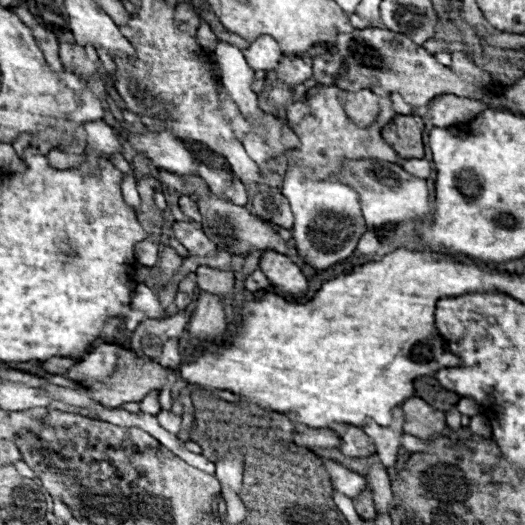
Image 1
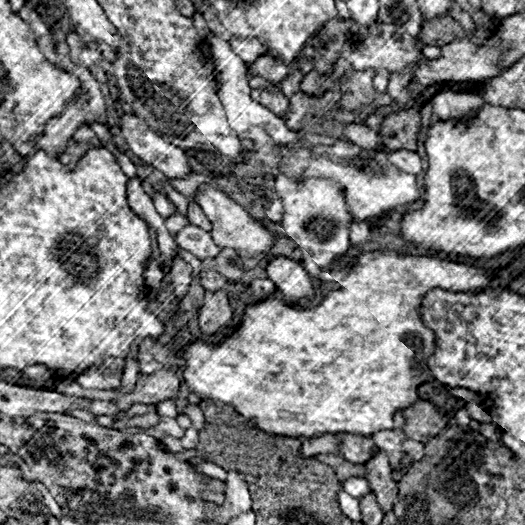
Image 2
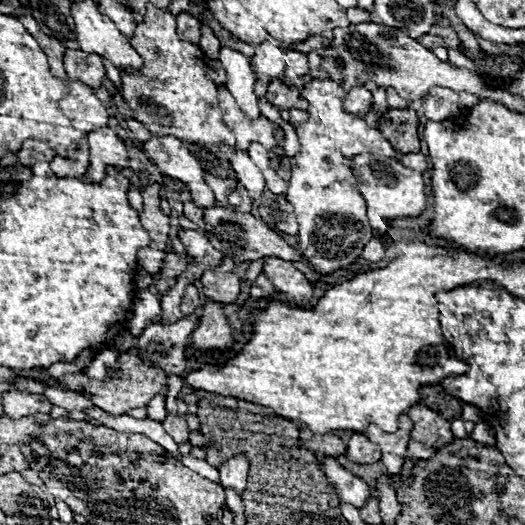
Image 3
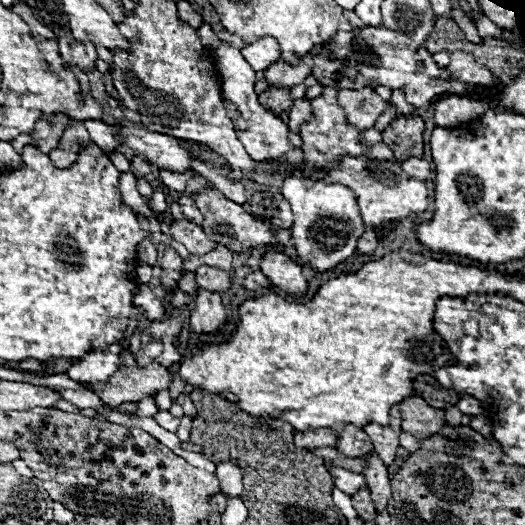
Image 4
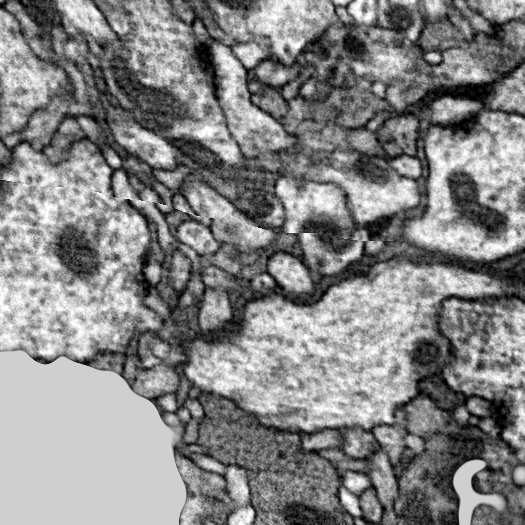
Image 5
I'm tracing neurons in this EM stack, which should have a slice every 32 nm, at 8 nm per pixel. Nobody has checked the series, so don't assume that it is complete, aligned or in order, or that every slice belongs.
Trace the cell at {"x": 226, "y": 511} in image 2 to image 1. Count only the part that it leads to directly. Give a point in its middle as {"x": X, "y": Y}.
{"x": 230, "y": 470}

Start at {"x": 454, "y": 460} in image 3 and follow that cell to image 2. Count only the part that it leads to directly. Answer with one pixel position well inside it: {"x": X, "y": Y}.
{"x": 464, "y": 486}

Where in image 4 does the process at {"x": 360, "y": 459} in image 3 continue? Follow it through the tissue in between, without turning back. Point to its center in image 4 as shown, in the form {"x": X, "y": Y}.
{"x": 353, "y": 443}

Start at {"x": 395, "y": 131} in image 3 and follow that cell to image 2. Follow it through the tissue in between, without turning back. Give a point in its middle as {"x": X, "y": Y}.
{"x": 401, "y": 130}

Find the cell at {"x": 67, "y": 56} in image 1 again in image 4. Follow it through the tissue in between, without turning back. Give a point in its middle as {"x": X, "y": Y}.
{"x": 76, "y": 55}

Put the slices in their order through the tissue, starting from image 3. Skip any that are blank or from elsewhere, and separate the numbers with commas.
3, 1, 4, 5, 2

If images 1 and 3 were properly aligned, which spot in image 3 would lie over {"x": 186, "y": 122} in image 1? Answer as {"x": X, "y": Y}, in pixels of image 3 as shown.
{"x": 191, "y": 128}

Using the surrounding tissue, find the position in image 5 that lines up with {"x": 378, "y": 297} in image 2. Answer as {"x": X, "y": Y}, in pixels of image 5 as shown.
{"x": 392, "y": 306}

